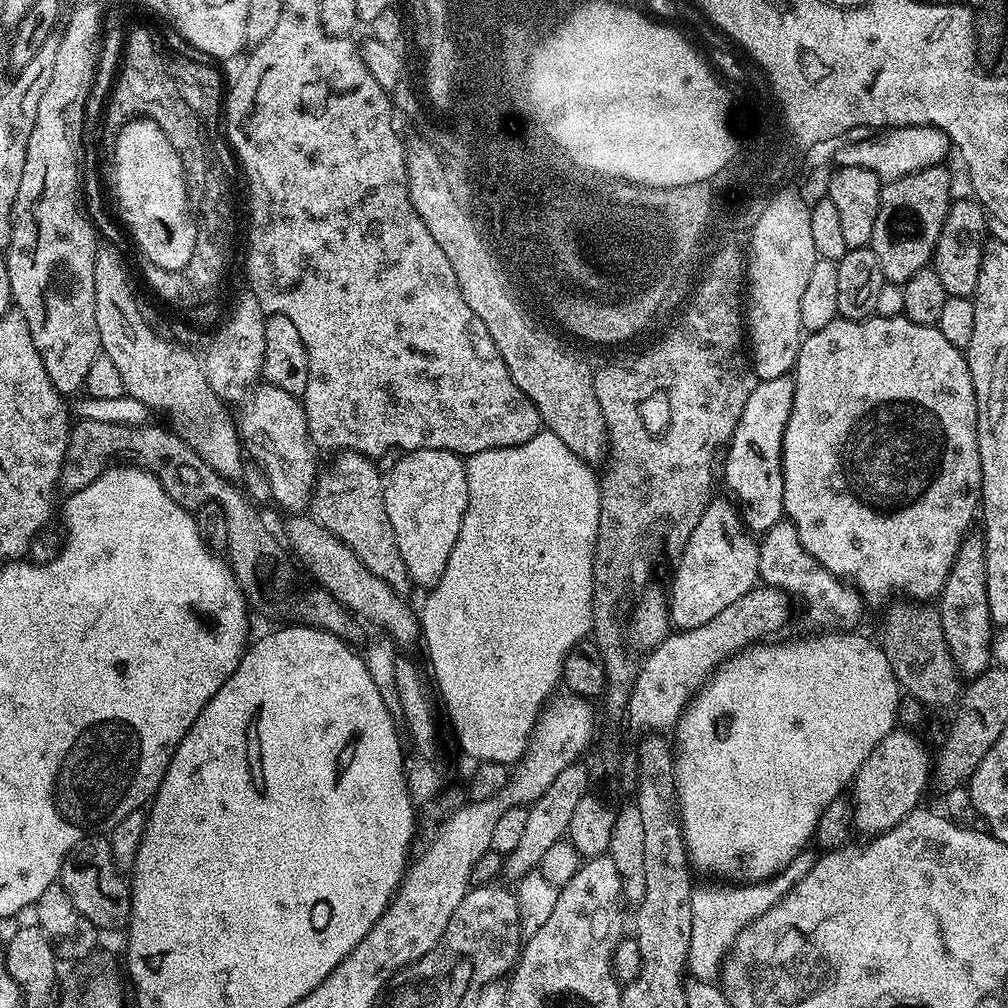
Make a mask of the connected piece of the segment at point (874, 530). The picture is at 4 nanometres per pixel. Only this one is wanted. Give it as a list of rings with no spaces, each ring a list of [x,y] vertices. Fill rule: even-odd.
[[[869,316],[866,320],[831,320],[822,330],[809,332],[803,337],[794,369],[796,389],[792,413],[786,422],[782,446],[784,471],[784,516],[795,524],[802,546],[825,570],[847,582],[860,593],[869,605],[889,603],[891,592],[901,592],[901,597],[912,602],[932,602],[943,592],[952,564],[960,552],[960,545],[969,535],[972,519],[977,519],[982,504],[980,494],[980,450],[978,448],[978,406],[976,390],[968,357],[955,348],[940,332],[939,327],[919,324],[907,316]]]

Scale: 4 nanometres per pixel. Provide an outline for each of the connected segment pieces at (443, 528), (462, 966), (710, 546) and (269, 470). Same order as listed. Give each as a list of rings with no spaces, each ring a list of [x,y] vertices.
[[[418,448],[414,452],[410,452],[399,457],[401,460],[392,468],[392,473],[387,473],[386,483],[384,484],[384,501],[386,502],[386,514],[390,518],[390,526],[394,526],[394,538],[398,542],[398,550],[402,550],[402,560],[406,562],[406,570],[408,571],[411,583],[428,584],[434,586],[442,578],[442,574],[446,574],[446,562],[450,562],[450,552],[454,550],[454,544],[458,542],[458,534],[462,526],[462,520],[468,510],[468,466],[465,457],[457,452],[450,450],[442,450],[441,448]]]
[[[483,884],[470,888],[451,915],[447,928],[452,928],[452,956],[448,956],[448,960],[452,960],[452,972],[448,972],[448,976],[452,976],[452,984],[480,984],[484,990],[489,983],[503,979],[504,974],[509,975],[519,961],[524,945],[521,903],[519,898],[498,885]]]
[[[714,498],[709,501],[707,510],[696,523],[694,534],[679,553],[680,565],[676,568],[672,596],[670,592],[667,597],[668,614],[677,629],[706,626],[706,622],[718,618],[726,606],[734,606],[742,594],[757,587],[760,580],[759,543],[751,540],[753,537],[746,531],[737,505],[728,500]]]
[[[264,382],[243,401],[243,408],[242,416],[238,418],[240,439],[247,455],[249,452],[266,478],[270,478],[272,500],[280,503],[288,514],[303,513],[311,505],[313,489],[318,483],[318,452],[308,433],[308,419],[303,403],[286,390]]]

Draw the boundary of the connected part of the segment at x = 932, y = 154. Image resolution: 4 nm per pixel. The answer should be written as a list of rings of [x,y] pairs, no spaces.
[[[930,126],[889,128],[873,136],[876,136],[873,140],[860,140],[857,144],[846,145],[840,153],[836,152],[835,163],[846,168],[865,168],[880,177],[881,181],[887,182],[926,170],[935,164],[943,165],[950,149],[948,135],[941,128]]]

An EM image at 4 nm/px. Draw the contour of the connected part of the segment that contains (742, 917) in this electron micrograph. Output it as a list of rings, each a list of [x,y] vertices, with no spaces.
[[[812,850],[799,852],[788,865],[770,880],[755,882],[725,882],[721,888],[708,888],[699,893],[692,906],[692,941],[689,957],[708,968],[719,969],[722,961],[729,955],[731,946],[742,934],[747,924],[753,924],[766,910],[770,910],[782,897],[815,866],[818,856]]]

